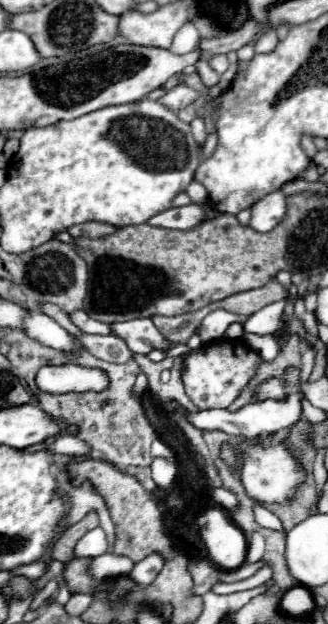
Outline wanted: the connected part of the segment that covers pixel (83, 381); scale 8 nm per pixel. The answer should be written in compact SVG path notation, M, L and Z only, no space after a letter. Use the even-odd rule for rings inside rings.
M79 365L43 367L37 373L37 387L49 393L71 393L71 391L103 391L107 387L107 375L99 369L87 369Z

